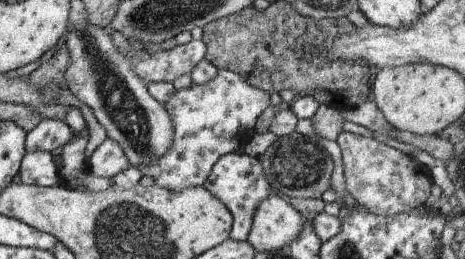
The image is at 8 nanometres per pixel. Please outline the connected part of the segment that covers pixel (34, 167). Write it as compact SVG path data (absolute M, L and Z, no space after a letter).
M26 151L20 163L19 177L23 184L39 187L57 186L60 181L60 167L47 151Z

